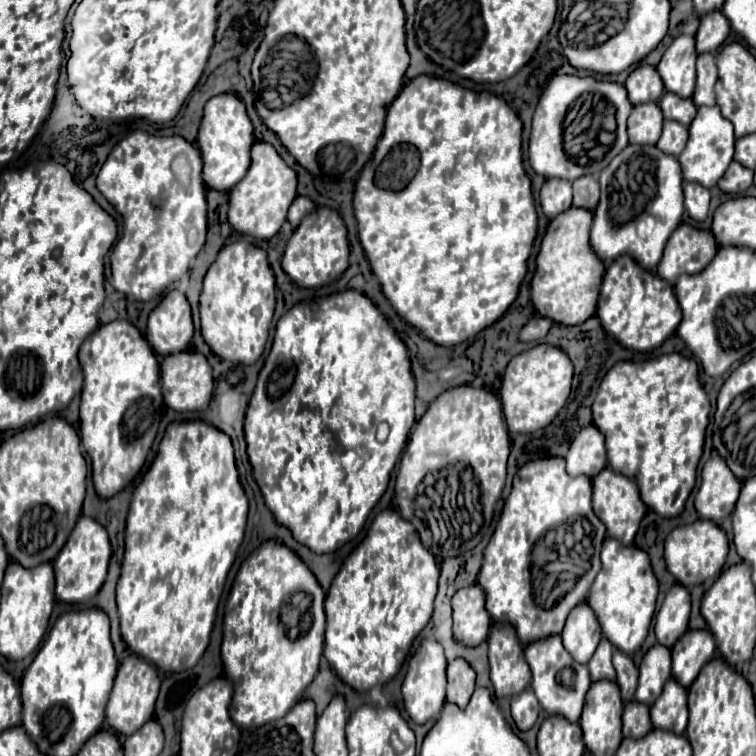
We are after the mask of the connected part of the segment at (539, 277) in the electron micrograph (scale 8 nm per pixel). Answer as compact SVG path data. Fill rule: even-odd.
M571 207L567 213L551 219L537 255L537 271L531 281L531 301L541 317L561 325L581 325L587 317L595 315L605 265L589 245L591 221L593 213L579 207Z

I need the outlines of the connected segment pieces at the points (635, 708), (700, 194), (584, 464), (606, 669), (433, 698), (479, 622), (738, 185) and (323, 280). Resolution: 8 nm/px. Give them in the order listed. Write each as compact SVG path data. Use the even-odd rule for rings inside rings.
M629 703L623 711L623 737L645 737L651 729L649 707L643 703Z
M685 183L685 207L691 219L695 221L705 221L707 213L709 213L709 189L703 189L703 185L695 185L695 183Z
M593 425L585 427L573 439L565 461L567 461L567 473L573 477L575 475L595 477L597 473L601 473L607 467L603 433Z
M601 639L595 655L587 663L591 681L601 681L601 679L615 681L615 667L611 663L611 655L613 655L613 645L607 639Z
M423 639L419 649L409 659L409 669L407 669L407 675L403 681L405 709L415 723L427 723L429 719L439 717L439 713L445 705L445 685L447 685L445 669L447 669L447 661L445 661L443 647L433 639Z
M479 585L459 589L453 597L453 635L465 647L477 647L489 635L491 617L485 611L485 593Z
M733 161L729 165L727 173L719 181L719 189L721 191L725 191L725 193L737 193L737 195L747 191L751 185L753 185L753 171L745 169L737 161Z
M317 207L313 213L309 213L291 235L285 247L285 255L281 259L281 267L293 283L305 289L321 287L339 279L349 267L347 229L339 213L329 207Z

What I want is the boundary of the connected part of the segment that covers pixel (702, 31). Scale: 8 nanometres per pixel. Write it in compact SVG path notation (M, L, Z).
M713 11L701 19L697 31L697 53L717 53L725 39L729 37L731 27L727 17L721 11Z

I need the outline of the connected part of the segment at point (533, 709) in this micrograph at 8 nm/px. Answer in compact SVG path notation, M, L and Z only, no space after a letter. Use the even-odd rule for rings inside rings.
M525 689L511 699L511 715L519 731L529 731L535 725L539 717L539 701L531 689Z

